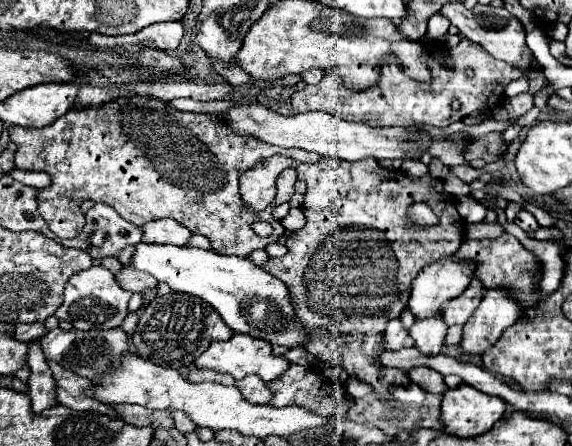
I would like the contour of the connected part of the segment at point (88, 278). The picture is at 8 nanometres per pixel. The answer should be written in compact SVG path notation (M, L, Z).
M89 267L77 275L73 275L65 285L65 299L63 305L55 311L57 319L69 321L73 329L113 329L119 327L127 315L127 301L133 293L123 291L113 273L105 267Z

